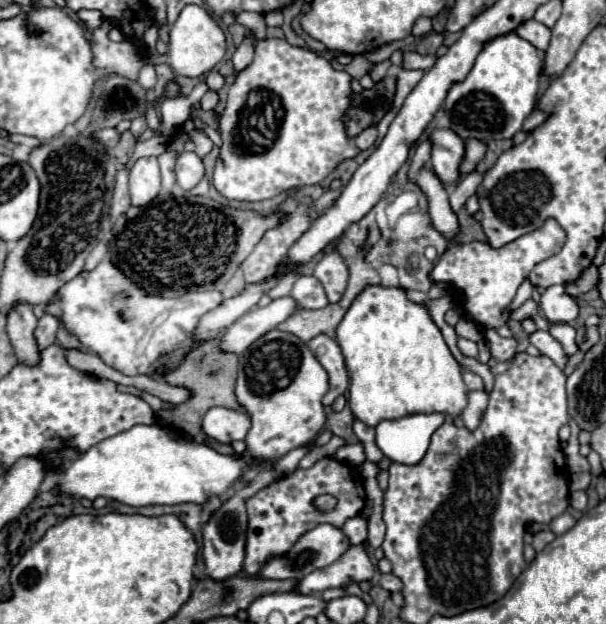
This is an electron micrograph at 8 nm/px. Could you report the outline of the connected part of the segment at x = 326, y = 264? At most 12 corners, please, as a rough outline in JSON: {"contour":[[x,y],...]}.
{"contour":[[340,252],[316,264],[330,302],[338,302],[348,284],[348,266]]}

